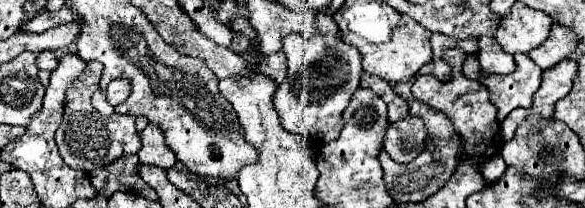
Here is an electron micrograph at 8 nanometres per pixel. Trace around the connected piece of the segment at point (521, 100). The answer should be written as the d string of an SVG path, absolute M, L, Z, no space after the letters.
M515 54L515 64L515 72L507 76L491 74L481 78L497 108L497 122L503 122L515 108L529 108L531 96L541 82L541 68L529 58L529 54Z

